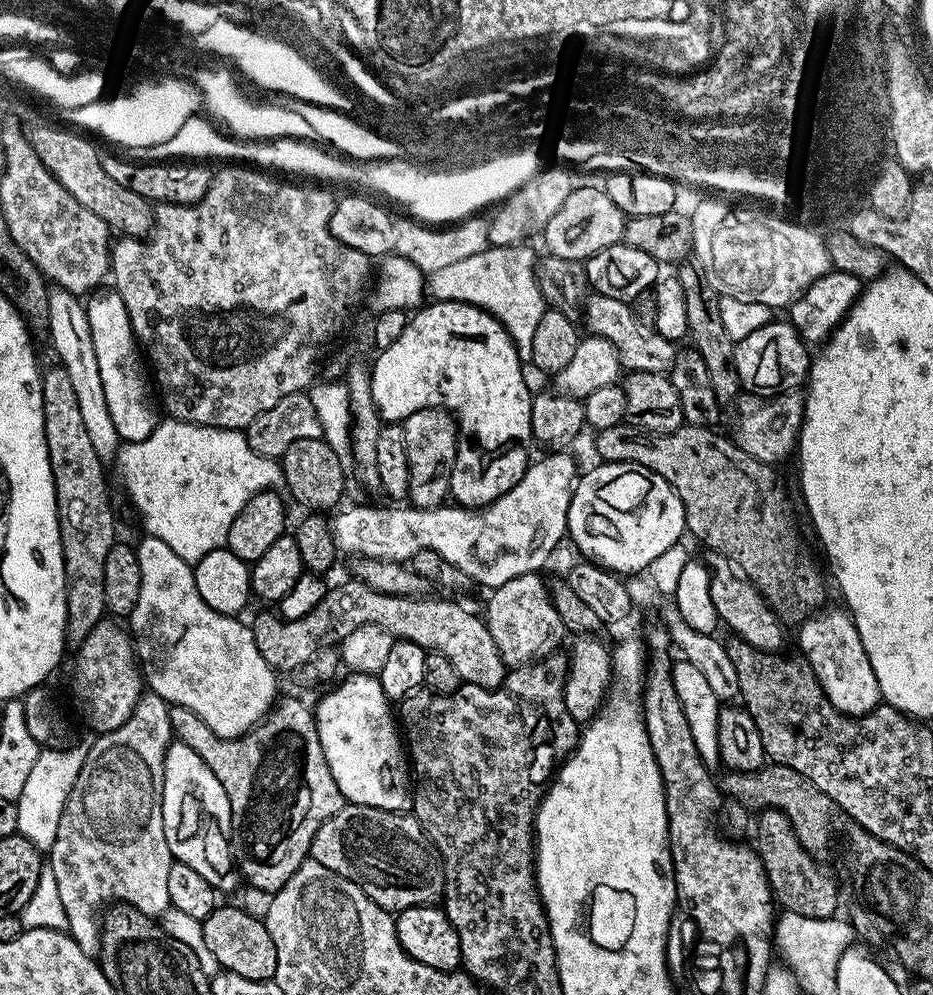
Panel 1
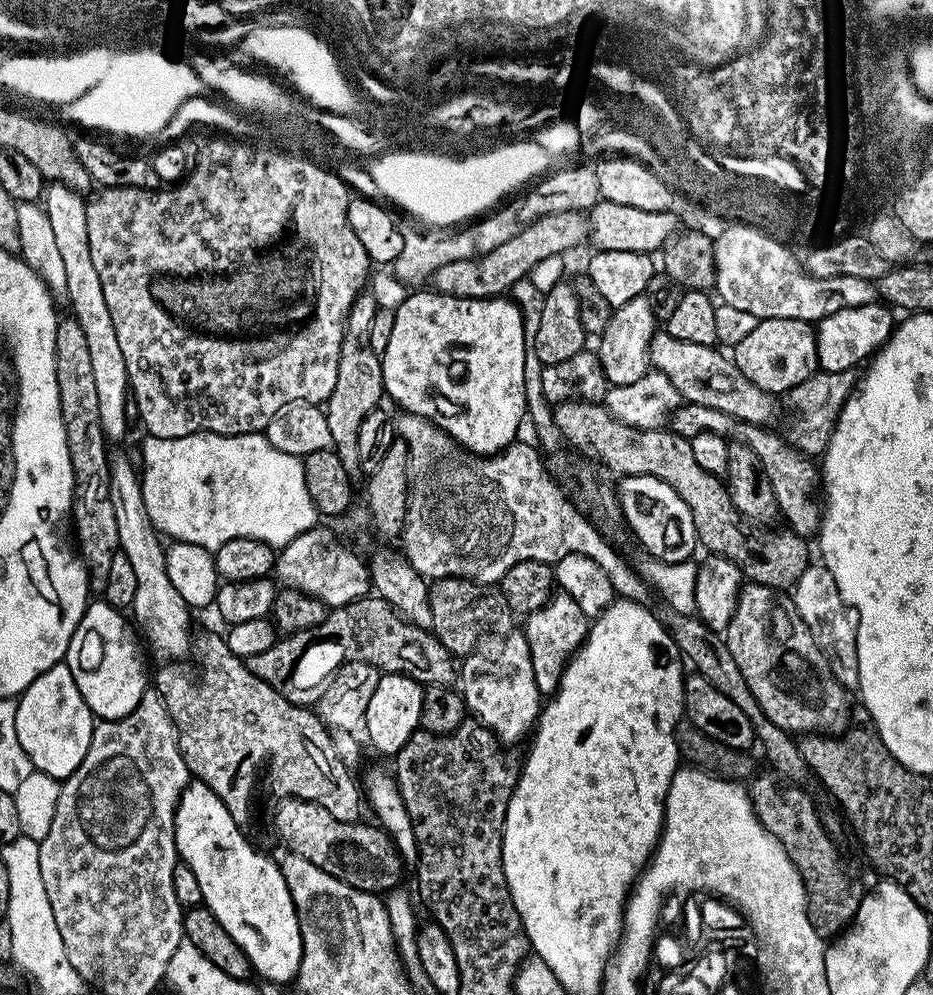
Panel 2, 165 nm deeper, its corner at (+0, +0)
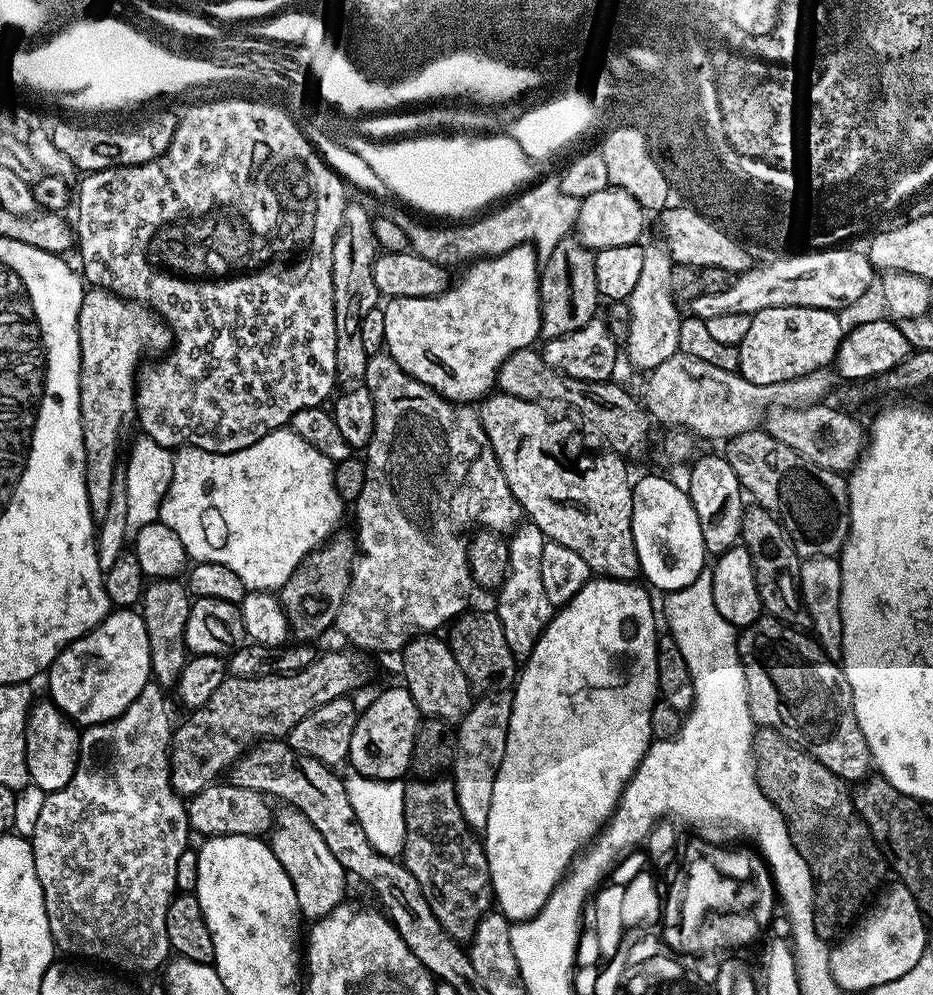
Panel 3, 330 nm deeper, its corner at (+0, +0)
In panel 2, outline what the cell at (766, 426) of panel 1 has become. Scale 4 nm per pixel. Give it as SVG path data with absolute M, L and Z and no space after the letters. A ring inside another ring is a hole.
M817 370L806 378L806 382L798 382L786 394L788 408L796 412L792 425L786 431L786 439L796 451L809 458L823 457L828 448L830 438L836 429L842 406L847 402L858 384L857 373L853 370L838 370L837 372L821 372Z

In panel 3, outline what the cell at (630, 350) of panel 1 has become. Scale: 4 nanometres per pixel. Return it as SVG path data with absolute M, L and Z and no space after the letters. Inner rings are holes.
M828 402L811 404L805 408L776 406L767 413L766 430L778 442L793 448L806 462L822 466L822 470L851 473L860 461L866 447L866 428L859 424L843 407L831 408ZM841 408L841 409L840 409Z

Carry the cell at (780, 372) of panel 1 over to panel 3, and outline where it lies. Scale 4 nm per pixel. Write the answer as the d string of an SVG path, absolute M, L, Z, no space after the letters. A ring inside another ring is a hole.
M778 306L762 310L751 315L750 330L746 330L746 338L740 343L740 376L746 382L754 382L758 386L770 386L778 382L786 382L798 378L802 374L810 374L819 368L828 368L835 361L836 351L844 340L846 324L839 320L837 313L830 309L814 309L806 306Z

